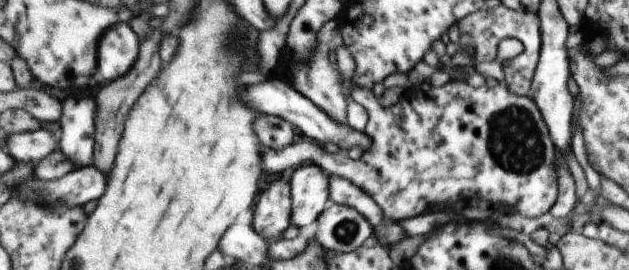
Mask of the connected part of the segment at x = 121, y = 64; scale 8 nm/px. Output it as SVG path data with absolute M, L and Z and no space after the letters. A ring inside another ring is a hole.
M128 22L112 25L98 48L98 80L112 82L124 76L134 66L136 52L138 37Z

